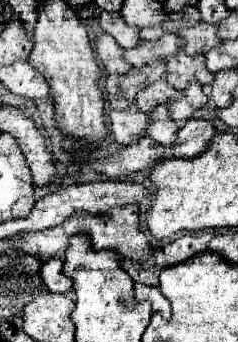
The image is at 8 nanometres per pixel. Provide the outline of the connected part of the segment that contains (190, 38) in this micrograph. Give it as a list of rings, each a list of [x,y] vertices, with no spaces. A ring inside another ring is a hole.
[[[198,23],[196,27],[186,27],[178,33],[184,39],[184,53],[186,55],[200,55],[212,47],[216,47],[218,43],[222,43],[222,39],[218,39],[218,27],[210,25],[210,23]]]

